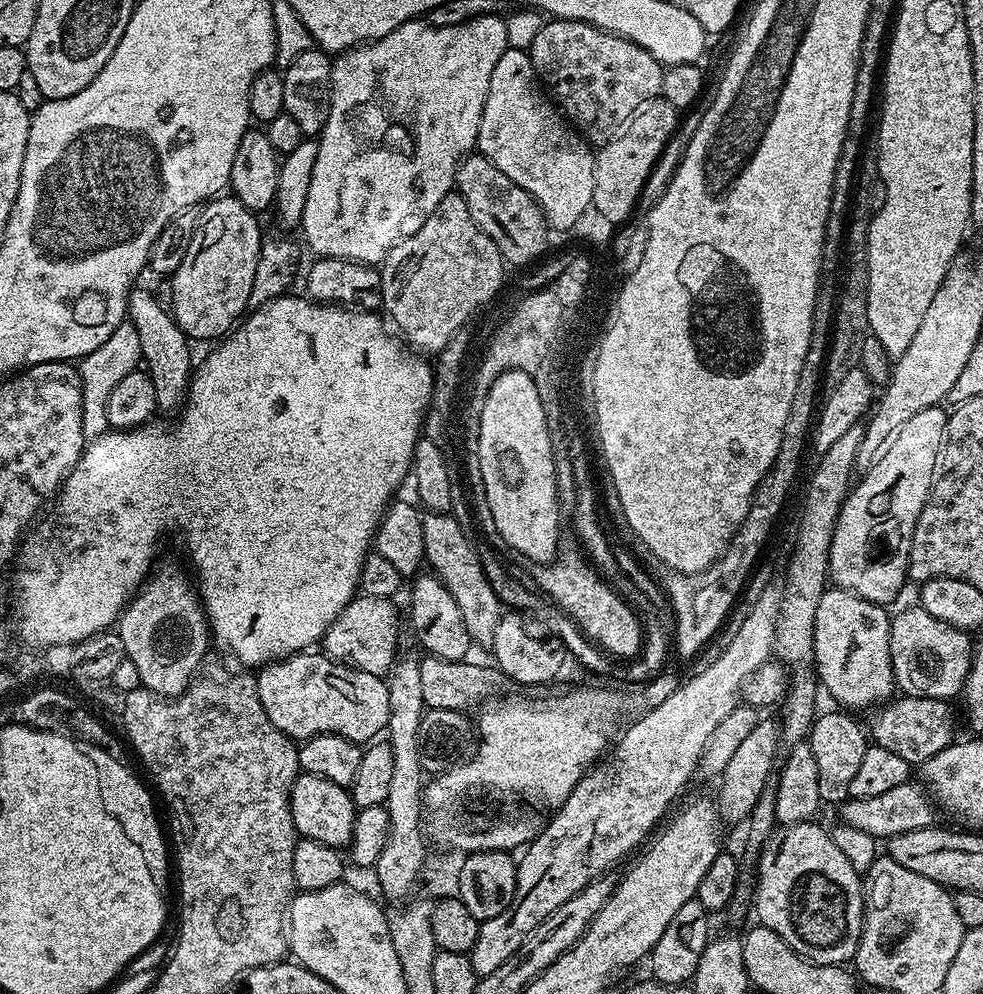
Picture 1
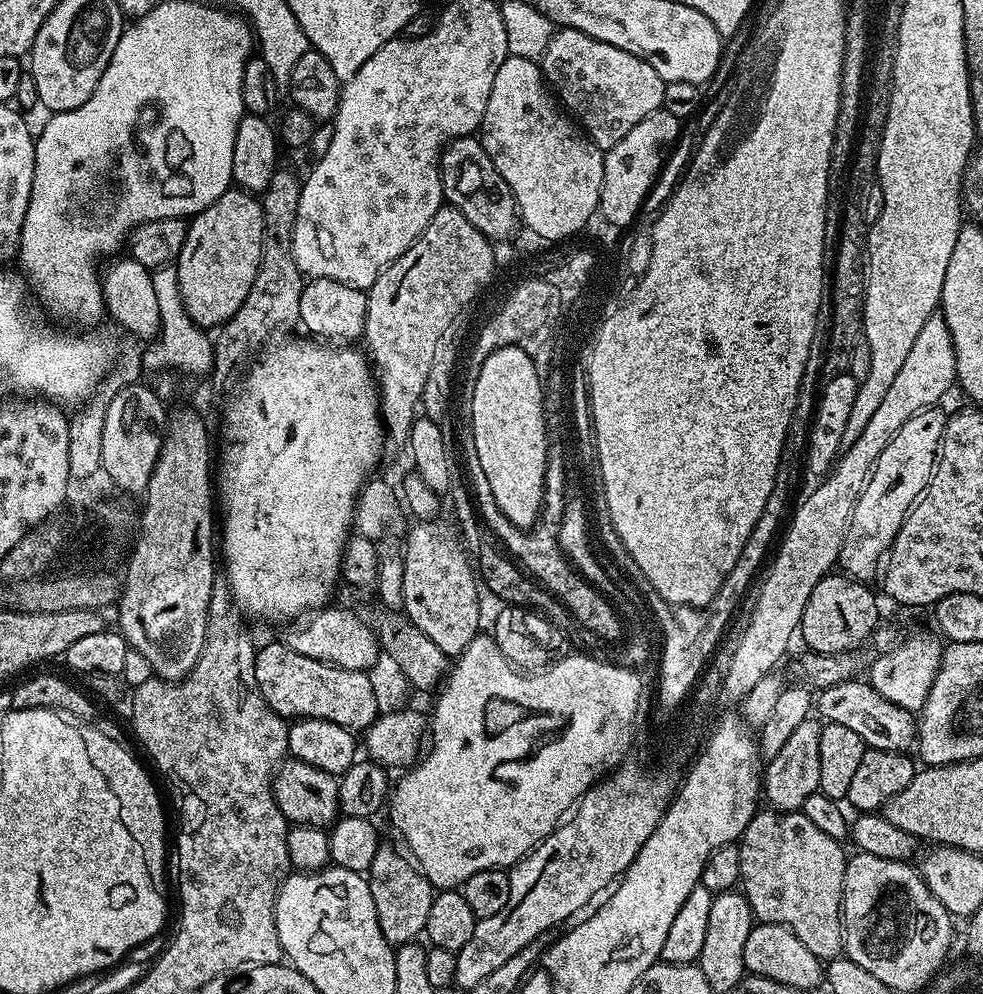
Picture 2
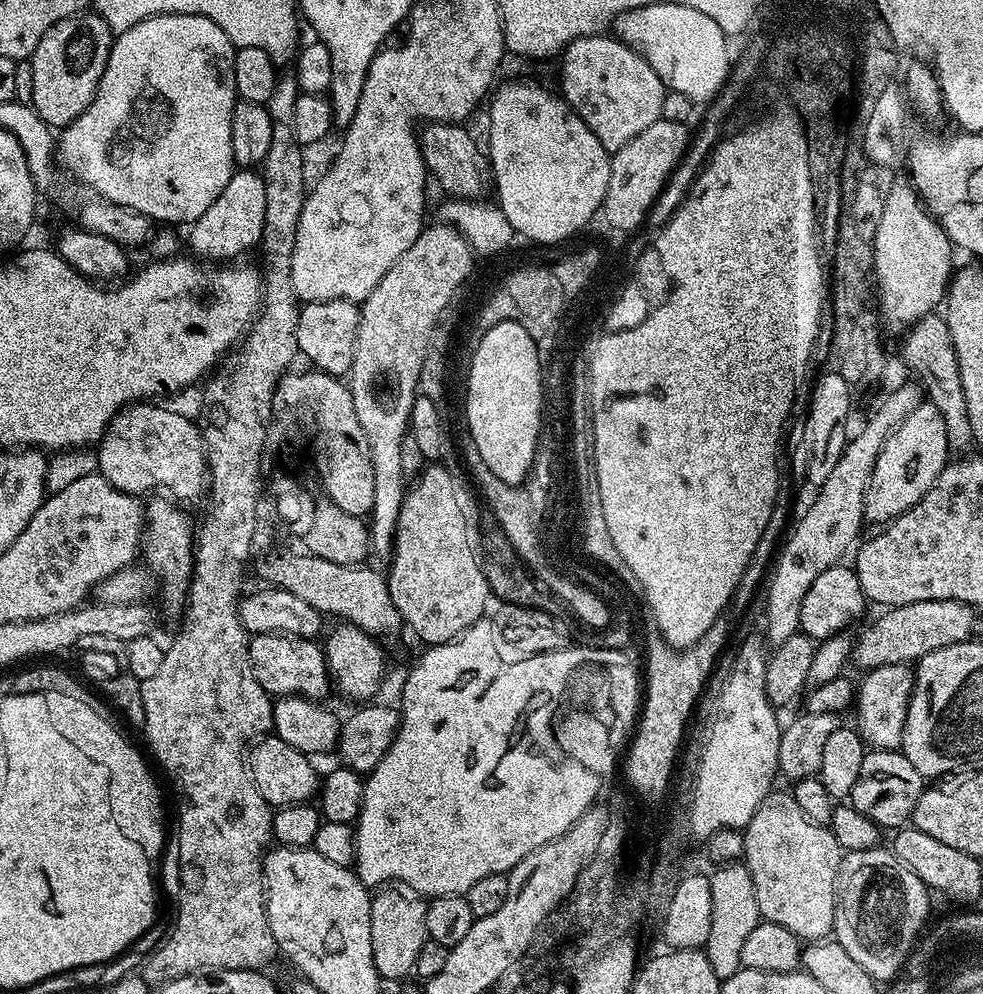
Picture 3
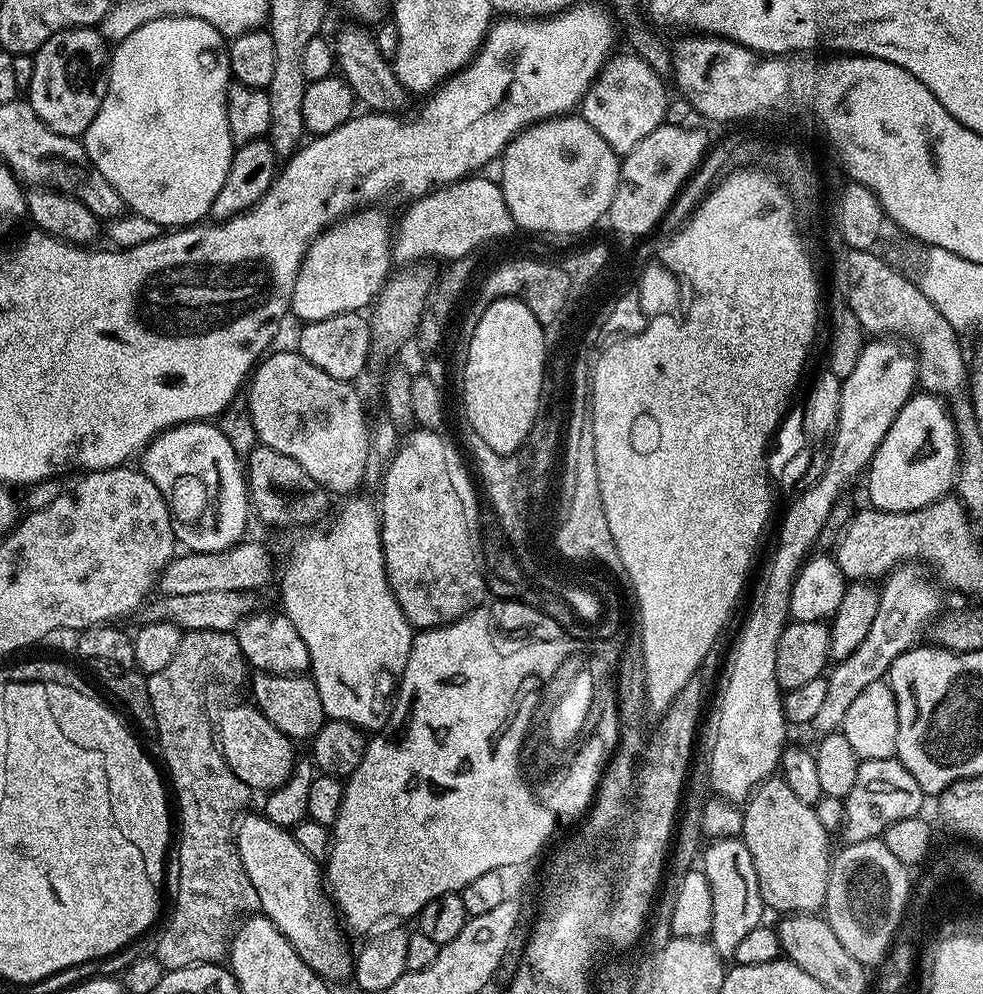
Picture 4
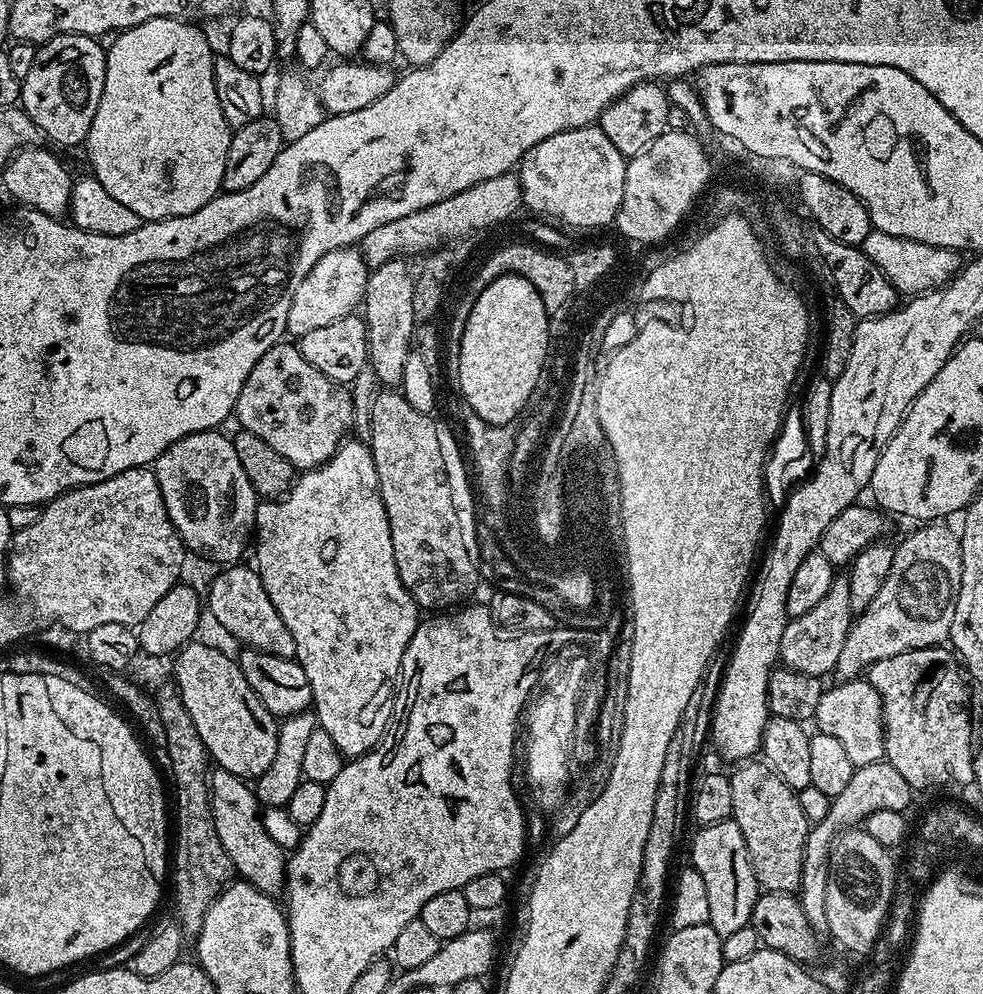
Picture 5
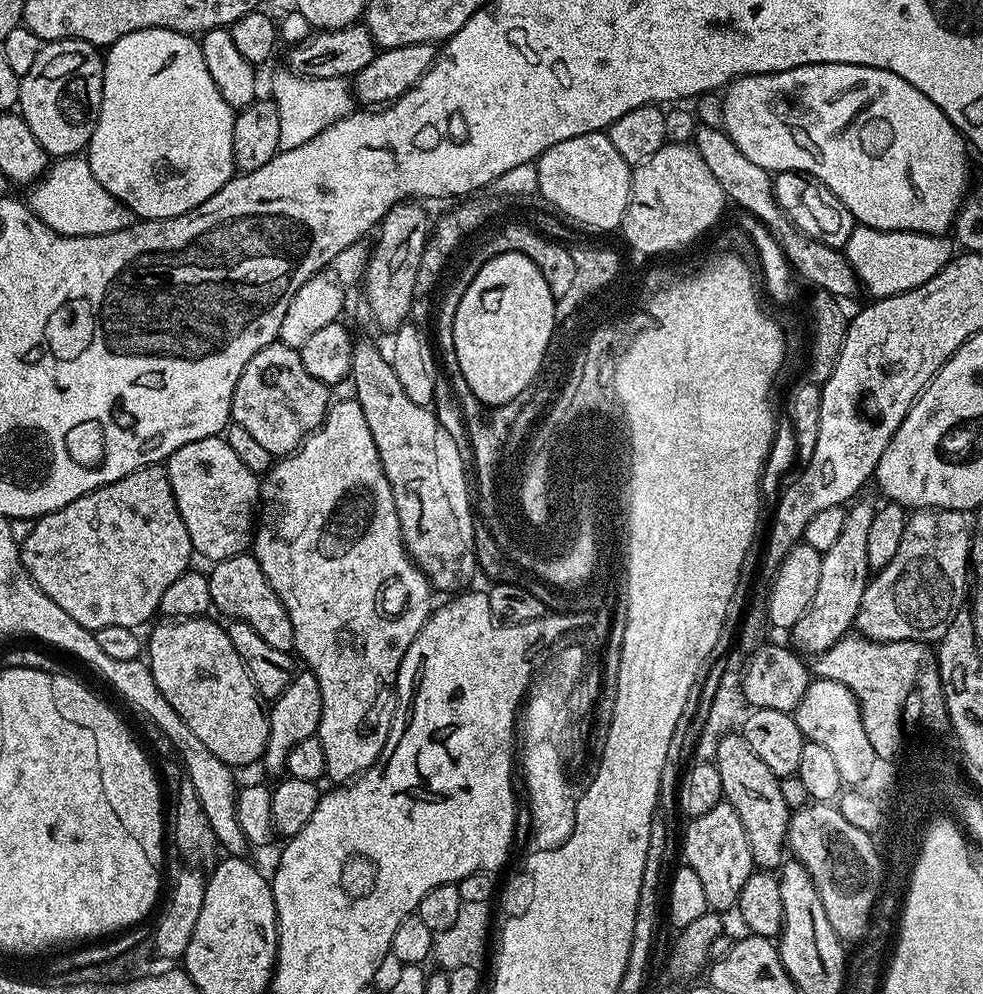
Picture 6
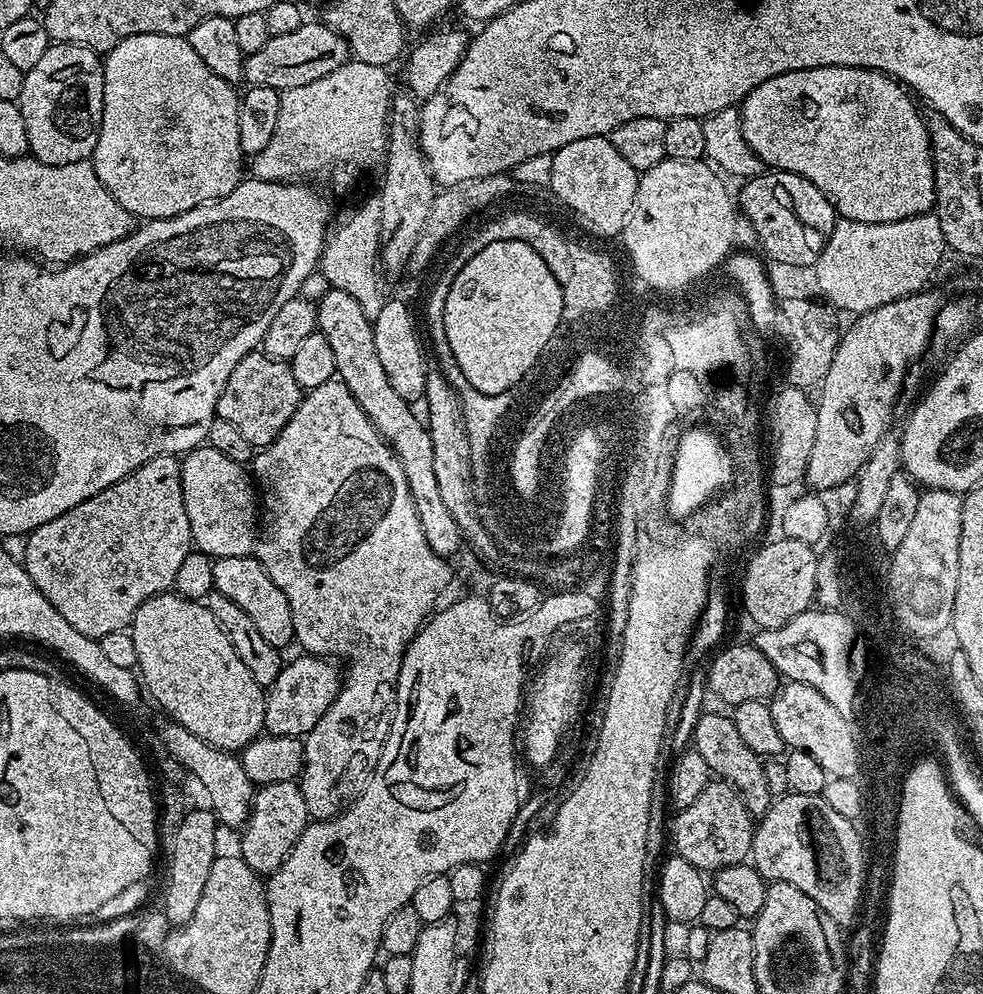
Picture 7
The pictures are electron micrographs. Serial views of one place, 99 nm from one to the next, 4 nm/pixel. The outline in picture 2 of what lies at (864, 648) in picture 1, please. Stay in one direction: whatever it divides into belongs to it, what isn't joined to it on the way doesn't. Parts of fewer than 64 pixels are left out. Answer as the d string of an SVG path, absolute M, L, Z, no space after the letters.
M847 574L823 576L810 593L810 602L802 610L802 622L798 629L804 635L807 647L813 652L854 652L872 639L880 620L880 608L876 596L867 583L853 580Z

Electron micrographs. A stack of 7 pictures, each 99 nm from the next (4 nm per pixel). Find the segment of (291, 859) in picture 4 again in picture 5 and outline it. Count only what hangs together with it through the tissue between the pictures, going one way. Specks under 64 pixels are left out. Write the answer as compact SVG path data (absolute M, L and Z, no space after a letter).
M213 767L210 772L210 795L212 798L212 817L214 830L218 830L218 842L230 858L233 869L240 872L245 881L258 890L276 898L286 888L286 853L266 834L262 805L257 802L255 791L249 781L226 770Z

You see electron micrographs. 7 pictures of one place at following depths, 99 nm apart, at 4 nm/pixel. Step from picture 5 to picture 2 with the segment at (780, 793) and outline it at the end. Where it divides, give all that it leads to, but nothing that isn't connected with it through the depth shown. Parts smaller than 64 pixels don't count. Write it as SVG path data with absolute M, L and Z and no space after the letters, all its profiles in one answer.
M775 810L757 811L756 817L748 823L748 829L740 835L740 857L742 858L742 870L740 871L740 884L744 897L748 900L748 904L752 907L753 917L762 924L781 924L786 926L798 938L798 942L802 942L802 946L806 946L806 950L810 950L810 954L820 957L821 961L827 962L841 955L844 947L844 918L842 909L844 907L844 866L846 863L846 852L843 852L841 841L830 838L830 834L822 834L822 830L818 830L818 826L814 826L814 822L810 822L810 818L804 816L803 811L799 812L778 812Z

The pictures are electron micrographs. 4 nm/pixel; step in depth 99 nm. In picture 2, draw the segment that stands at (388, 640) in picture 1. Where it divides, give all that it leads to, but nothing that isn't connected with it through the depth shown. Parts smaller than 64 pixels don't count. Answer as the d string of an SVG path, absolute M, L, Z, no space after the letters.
M332 607L318 608L314 612L307 613L302 622L285 627L288 629L282 636L283 644L290 646L290 650L298 650L298 654L306 654L306 658L321 660L334 665L335 668L345 668L355 672L370 669L382 653L373 625L369 621L367 624L358 613L351 612L348 608Z

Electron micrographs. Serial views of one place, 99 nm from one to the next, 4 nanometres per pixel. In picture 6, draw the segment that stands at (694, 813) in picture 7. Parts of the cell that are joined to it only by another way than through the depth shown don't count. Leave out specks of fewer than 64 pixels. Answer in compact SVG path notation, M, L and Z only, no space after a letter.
M721 802L706 810L706 814L691 817L687 823L683 863L692 868L702 881L709 909L727 914L731 908L733 911L737 907L742 886L746 886L746 878L750 878L754 871L750 842L746 838L746 830L742 830L742 818L738 818L736 811L726 802Z

